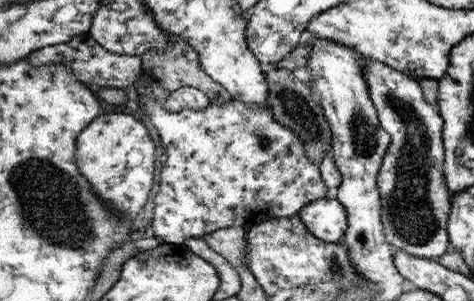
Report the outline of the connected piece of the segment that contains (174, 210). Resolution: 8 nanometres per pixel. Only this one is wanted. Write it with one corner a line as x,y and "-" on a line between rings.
154,95
138,98
148,110
166,150
152,218
152,230
164,243
178,245
186,239
201,237
219,228
238,225
249,229
268,220
294,216
308,204
332,194
321,176
319,165
314,164
306,154
301,137
278,122
269,106
231,99
202,110
168,112
156,103

